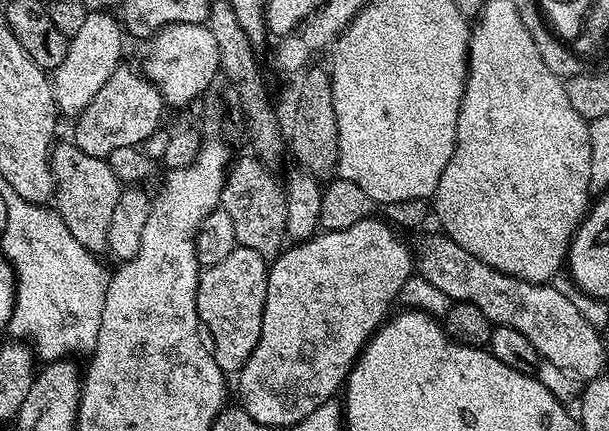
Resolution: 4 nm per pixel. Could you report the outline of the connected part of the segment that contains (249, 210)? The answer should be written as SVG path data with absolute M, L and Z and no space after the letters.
M246 154L242 160L232 161L229 171L225 174L225 185L221 191L221 204L225 212L231 216L238 245L249 247L264 258L276 257L287 240L286 193L282 183L277 182L269 172L272 171L256 156Z

